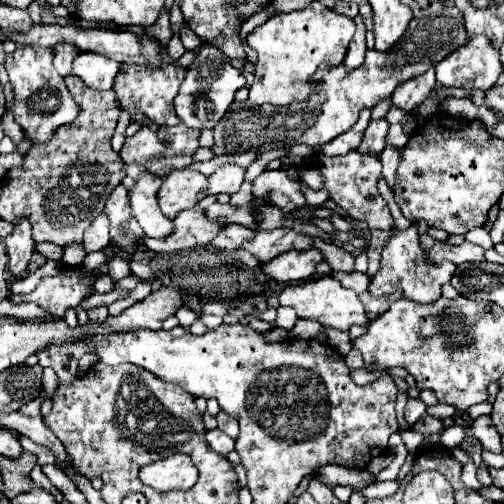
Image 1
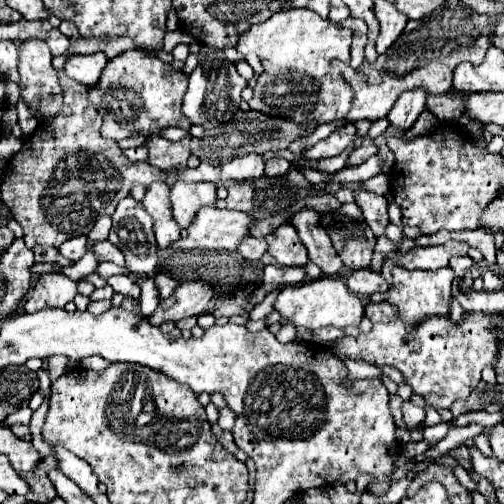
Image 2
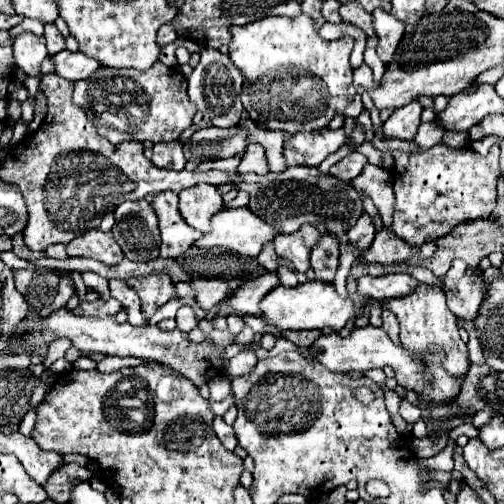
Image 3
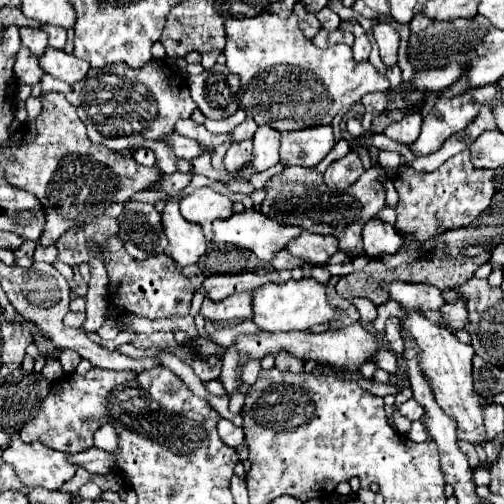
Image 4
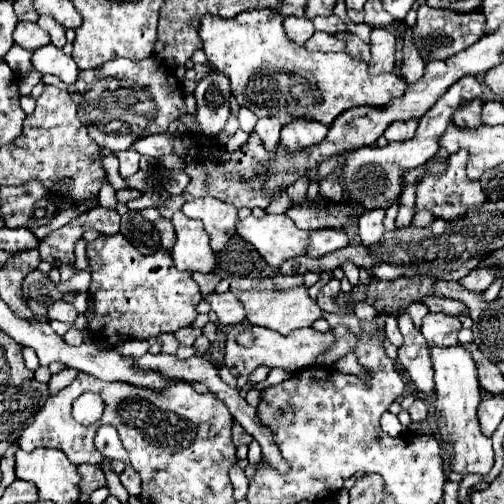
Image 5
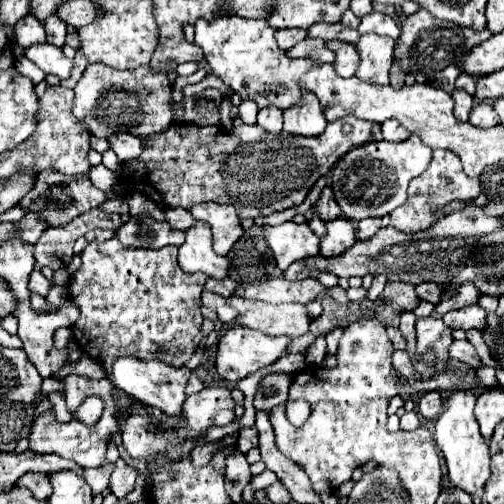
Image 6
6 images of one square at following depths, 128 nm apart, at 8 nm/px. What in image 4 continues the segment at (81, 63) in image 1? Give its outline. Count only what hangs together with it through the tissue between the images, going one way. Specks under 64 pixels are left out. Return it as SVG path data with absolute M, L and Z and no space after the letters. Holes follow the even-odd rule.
M48 48L44 52L44 56L40 58L40 66L54 78L64 80L68 84L84 80L84 76L90 70L90 64L86 60L80 60L74 54L66 54L64 50L56 48Z

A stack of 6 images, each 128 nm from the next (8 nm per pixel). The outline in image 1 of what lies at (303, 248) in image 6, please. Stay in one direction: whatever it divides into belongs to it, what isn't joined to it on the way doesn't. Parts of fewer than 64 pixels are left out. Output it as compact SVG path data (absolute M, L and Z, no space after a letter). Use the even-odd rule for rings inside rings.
M184 210L174 218L174 232L166 236L166 240L160 238L140 238L140 244L154 252L176 252L182 248L194 248L208 244L216 232L224 226L224 222L212 222L204 216L202 210Z

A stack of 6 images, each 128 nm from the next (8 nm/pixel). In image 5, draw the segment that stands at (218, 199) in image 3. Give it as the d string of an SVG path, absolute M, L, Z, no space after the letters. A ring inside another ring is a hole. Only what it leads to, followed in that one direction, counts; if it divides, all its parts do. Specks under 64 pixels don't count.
M206 196L190 200L182 206L188 218L198 218L204 222L204 230L210 236L212 250L222 250L224 244L234 236L234 226L238 222L238 210L218 198Z

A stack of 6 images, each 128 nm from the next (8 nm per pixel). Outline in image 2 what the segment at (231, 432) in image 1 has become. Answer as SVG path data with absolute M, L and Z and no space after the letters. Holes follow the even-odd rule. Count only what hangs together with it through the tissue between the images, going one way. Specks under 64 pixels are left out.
M222 408L222 410L220 410L218 426L220 426L222 430L232 430L232 428L234 428L234 412L232 412L230 408Z

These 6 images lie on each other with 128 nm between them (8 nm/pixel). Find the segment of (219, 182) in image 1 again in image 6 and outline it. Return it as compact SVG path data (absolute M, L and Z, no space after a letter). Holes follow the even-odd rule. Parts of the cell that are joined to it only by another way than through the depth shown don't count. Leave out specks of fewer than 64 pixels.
M264 108L258 112L258 126L262 126L270 134L282 132L282 110L278 108Z

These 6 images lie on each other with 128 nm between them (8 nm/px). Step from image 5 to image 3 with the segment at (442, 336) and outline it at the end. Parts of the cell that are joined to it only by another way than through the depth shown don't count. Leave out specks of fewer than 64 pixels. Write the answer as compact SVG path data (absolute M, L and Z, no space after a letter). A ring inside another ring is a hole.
M464 274L458 282L448 286L448 308L458 318L474 320L480 304L484 304L484 296L488 296L488 292L484 292L484 282L480 280L480 274Z

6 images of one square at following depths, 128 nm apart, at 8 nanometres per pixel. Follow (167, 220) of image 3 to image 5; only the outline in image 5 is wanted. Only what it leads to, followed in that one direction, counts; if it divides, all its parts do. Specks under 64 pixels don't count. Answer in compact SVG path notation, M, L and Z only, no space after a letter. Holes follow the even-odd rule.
M178 210L172 216L172 226L176 230L176 242L170 252L176 268L188 272L212 272L216 258L202 222L186 218Z

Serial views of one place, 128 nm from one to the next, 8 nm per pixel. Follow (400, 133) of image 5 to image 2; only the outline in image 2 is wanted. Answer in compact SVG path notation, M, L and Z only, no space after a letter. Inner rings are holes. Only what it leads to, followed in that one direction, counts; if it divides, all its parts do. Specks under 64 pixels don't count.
M414 88L414 90L402 92L400 100L396 100L392 110L388 112L388 120L402 130L412 128L416 118L424 112L426 96L428 96L428 92L424 92L424 88Z

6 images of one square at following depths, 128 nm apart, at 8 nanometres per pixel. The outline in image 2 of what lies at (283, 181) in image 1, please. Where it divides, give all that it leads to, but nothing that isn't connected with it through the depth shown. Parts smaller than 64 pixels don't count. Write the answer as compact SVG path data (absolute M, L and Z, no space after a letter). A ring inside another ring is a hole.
M304 208L296 212L296 216L290 216L290 224L296 228L302 244L308 250L308 258L320 266L324 274L338 274L344 268L344 262L336 254L330 236L320 226L318 214L310 208Z

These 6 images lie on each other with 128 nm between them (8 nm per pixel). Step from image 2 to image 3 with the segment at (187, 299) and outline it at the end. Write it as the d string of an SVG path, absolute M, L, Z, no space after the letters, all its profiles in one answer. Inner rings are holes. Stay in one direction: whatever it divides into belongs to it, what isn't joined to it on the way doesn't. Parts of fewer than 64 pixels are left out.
M196 278L190 280L190 286L194 290L194 300L202 310L212 310L228 292L228 286L224 280L218 278Z

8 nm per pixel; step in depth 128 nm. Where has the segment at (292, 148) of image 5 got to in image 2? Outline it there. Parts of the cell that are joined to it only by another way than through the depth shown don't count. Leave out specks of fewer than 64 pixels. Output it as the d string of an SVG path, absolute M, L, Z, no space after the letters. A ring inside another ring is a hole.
M346 124L338 130L334 130L328 138L320 140L318 144L314 144L312 148L308 148L304 152L306 158L332 158L332 156L338 156L342 154L348 146L352 146L356 140L356 126L354 124Z

